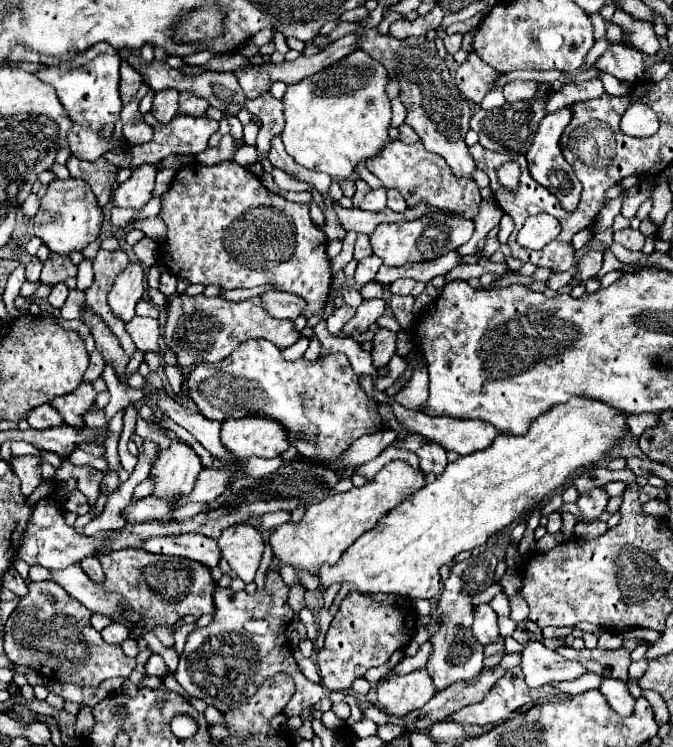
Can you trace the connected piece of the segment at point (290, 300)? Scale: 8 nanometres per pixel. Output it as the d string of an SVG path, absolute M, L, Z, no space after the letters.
M274 290L274 292L262 294L260 298L262 298L266 310L270 310L270 314L280 320L296 320L302 314L302 310L306 308L306 300L300 298L298 294L290 294L290 292Z

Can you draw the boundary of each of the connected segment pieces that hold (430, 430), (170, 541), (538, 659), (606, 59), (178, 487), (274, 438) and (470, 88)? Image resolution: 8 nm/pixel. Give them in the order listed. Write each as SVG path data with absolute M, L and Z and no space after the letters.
M362 375L360 377L360 384L364 388L366 394L370 398L374 398L378 403L389 404L396 418L399 420L400 424L404 426L406 432L410 434L420 434L436 444L440 444L442 448L446 450L454 450L458 454L472 454L472 452L478 452L478 450L484 450L488 446L492 446L494 438L500 434L494 426L490 426L488 422L482 422L482 420L454 420L454 418L430 418L428 414L422 414L422 412L414 412L404 408L402 405L397 403L393 397L388 396L384 391L379 391L374 389L372 379L369 375Z
M200 534L150 538L150 542L144 542L142 548L146 552L152 552L152 554L168 554L168 556L190 558L190 560L202 562L208 568L218 566L218 560L222 556L218 546L216 546L216 540L200 536Z
M530 640L520 654L520 668L526 676L526 684L532 688L560 680L574 680L584 674L580 662L566 660L556 650L550 650L536 640Z
M626 44L610 46L596 60L596 66L600 72L612 74L622 82L640 82L644 78L644 56Z
M174 440L158 454L158 460L150 470L150 478L154 480L152 496L172 502L184 494L190 494L200 470L202 464L198 454L194 454L188 444Z
M240 418L222 422L222 446L234 458L276 458L288 450L286 430L270 418Z
M470 52L468 60L456 70L456 86L476 104L480 104L482 98L496 86L496 78L498 74L486 62L482 62L476 52Z

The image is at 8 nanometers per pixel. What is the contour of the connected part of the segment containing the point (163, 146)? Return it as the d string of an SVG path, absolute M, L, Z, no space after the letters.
M148 112L144 122L148 126L154 128L154 138L146 144L140 146L132 146L130 156L132 156L132 168L140 166L140 164L156 164L162 158L166 158L168 154L198 154L204 152L208 148L208 140L210 136L218 130L218 122L210 120L210 118L194 118L194 116L176 116L172 122L168 124L160 124L152 120L154 116Z

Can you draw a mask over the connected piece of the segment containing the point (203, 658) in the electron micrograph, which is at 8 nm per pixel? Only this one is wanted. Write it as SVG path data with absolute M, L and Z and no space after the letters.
M268 574L266 588L262 592L246 594L244 590L234 592L232 588L214 592L216 616L212 624L206 628L196 628L188 636L184 652L180 654L180 664L174 672L174 678L188 696L200 698L224 714L242 706L266 678L278 672L286 672L296 682L296 692L290 698L290 708L284 708L286 718L300 716L302 710L310 710L322 700L324 688L300 672L288 650L286 628L294 616L288 604L288 592L290 586L282 582L280 574Z

